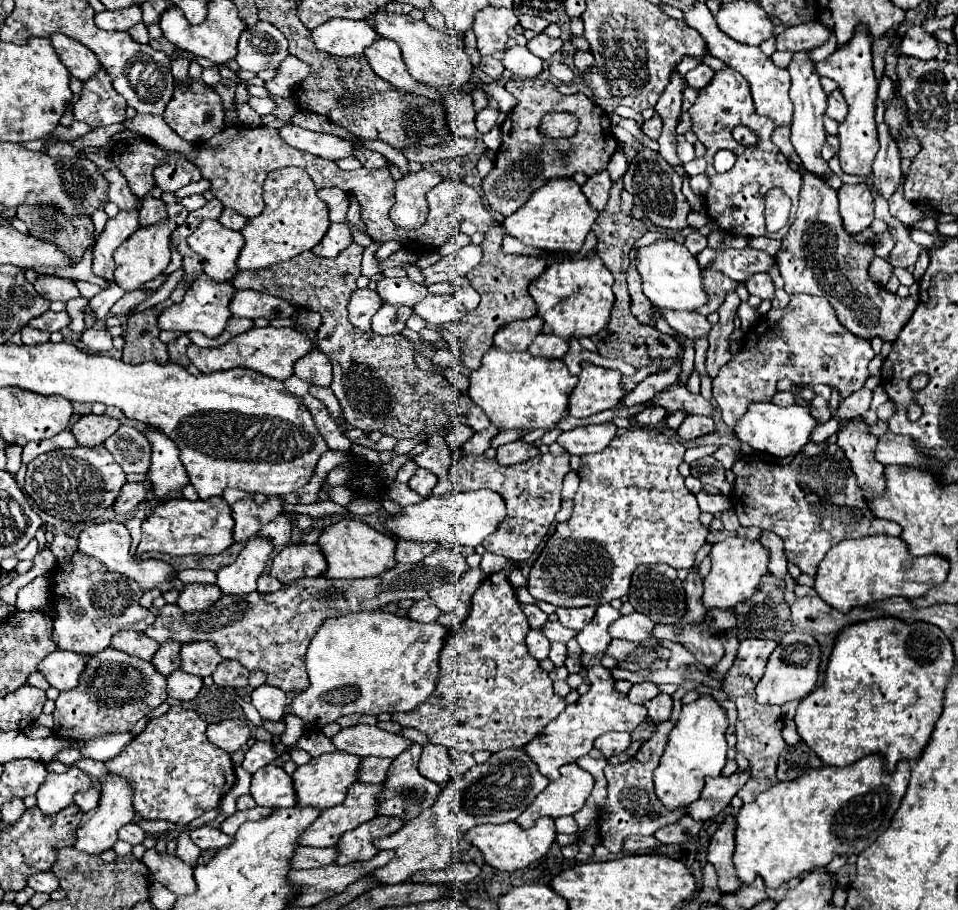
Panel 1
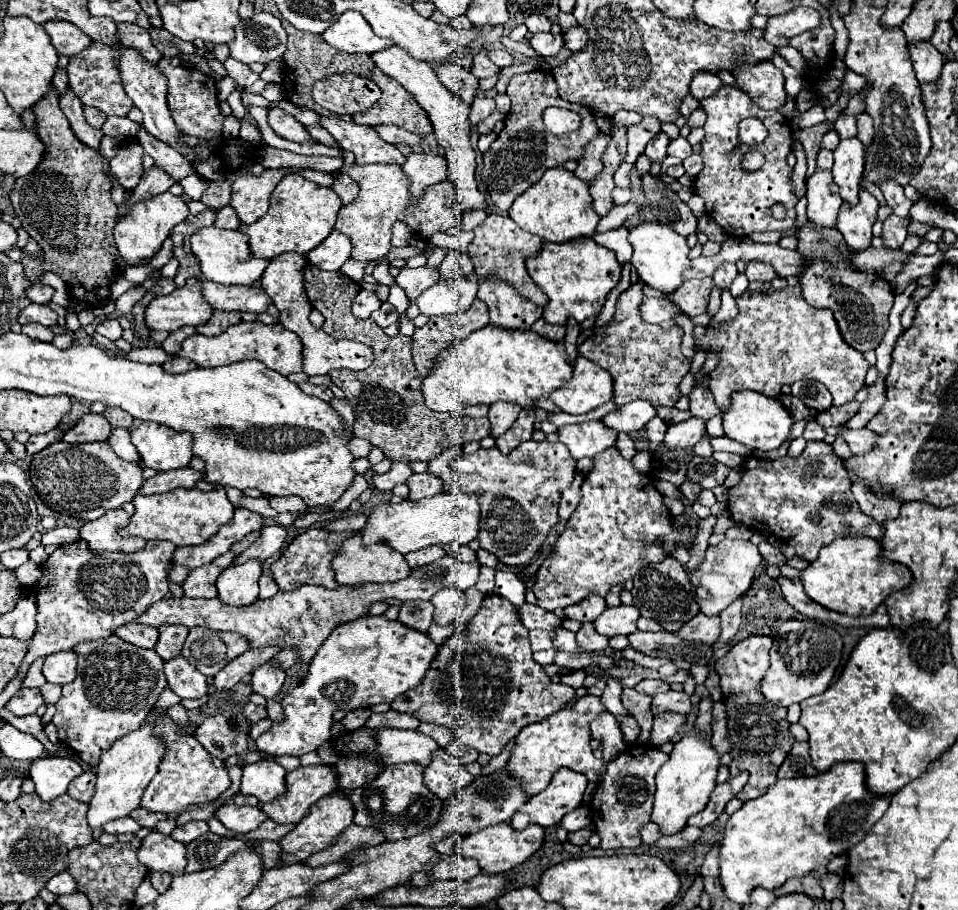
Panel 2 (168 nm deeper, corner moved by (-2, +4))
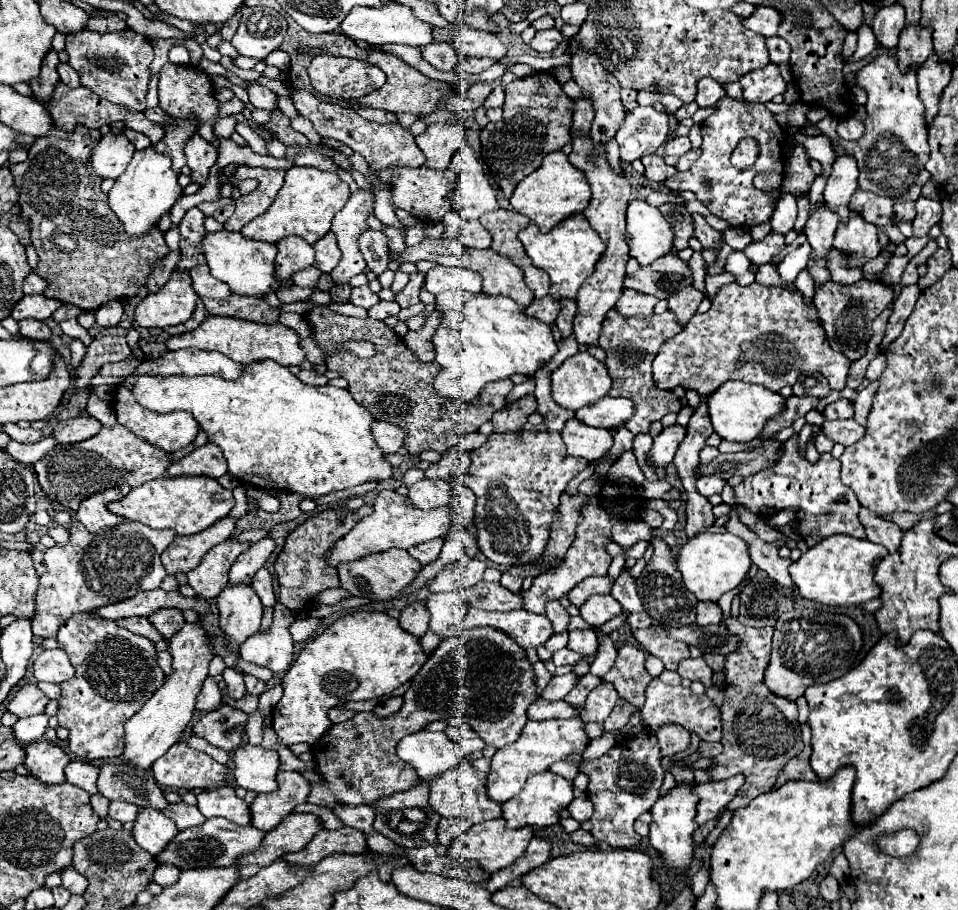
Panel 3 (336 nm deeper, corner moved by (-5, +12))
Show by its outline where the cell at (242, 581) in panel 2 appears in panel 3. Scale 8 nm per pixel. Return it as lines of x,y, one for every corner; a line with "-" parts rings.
236,584
236,588
226,586
218,596
220,632
226,640
228,652
238,652
244,640
258,634
262,620
262,602
252,592
252,586

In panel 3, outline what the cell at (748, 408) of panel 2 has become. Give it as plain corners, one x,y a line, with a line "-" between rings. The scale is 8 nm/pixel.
728,380
728,382
720,384
708,396
706,404
708,404
708,416
710,416
714,432
722,440
730,440
730,442
750,442
750,440
754,440
762,432
766,420
784,410
784,398
780,394
770,392
764,386
744,384
744,382
736,382
736,380

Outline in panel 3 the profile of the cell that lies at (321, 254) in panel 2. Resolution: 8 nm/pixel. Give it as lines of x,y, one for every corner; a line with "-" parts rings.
330,232
320,238
316,244
314,244
314,250
316,250
316,258
314,258
314,268
318,268
320,272
332,272
338,262
340,262
340,250
336,248
336,236
332,236

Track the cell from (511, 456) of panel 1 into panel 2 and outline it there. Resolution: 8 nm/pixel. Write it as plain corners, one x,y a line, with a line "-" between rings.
523,408
521,414
519,414
519,418
513,422
513,426
503,436
499,436
495,440
497,448
501,452
509,454
517,444
521,444
525,440
531,440
533,426
535,426
535,410
533,408

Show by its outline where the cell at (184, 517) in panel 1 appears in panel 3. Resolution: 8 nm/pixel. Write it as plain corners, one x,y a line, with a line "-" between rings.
174,476
156,478
132,488
118,502
110,502
108,510
130,520
144,522
152,528
172,528
176,534
196,534
224,518
234,506
234,496
230,490
222,488
210,476

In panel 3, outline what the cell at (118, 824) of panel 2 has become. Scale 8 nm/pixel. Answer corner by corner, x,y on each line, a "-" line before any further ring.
116,800
116,802
110,802
110,810
108,810
108,814
112,816
112,818
116,818
118,822
132,822
134,818
136,818
136,814
138,814
138,808
134,806
134,804
130,804
130,802
122,802
122,800

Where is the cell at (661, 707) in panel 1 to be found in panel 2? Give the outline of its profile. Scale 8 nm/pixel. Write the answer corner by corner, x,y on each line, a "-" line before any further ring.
663,712
663,714
657,714
655,716
655,722
653,722
653,736
651,736
651,744
653,746
661,746
665,742
671,742
677,734
677,728
685,722
685,716
683,714
677,714
677,712

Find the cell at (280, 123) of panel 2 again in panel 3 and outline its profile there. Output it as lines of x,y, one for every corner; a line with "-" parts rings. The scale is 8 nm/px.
252,80
252,82
248,82
246,92
248,92
248,98
250,98
252,106
264,108
268,112
270,112
270,108
276,108
276,94
272,90
268,90
266,86

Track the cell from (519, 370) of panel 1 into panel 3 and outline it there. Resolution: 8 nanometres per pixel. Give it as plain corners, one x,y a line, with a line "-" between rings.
440,292
434,304
442,314
440,326
432,336
436,362
442,366
434,380
440,396
472,400
488,382
510,378
512,374
532,376
558,352
550,326
526,316
508,296

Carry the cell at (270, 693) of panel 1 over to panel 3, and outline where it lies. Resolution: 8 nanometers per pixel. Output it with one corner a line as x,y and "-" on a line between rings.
280,602
274,606
274,618
266,632
252,636
240,648
240,656
248,662
268,666
274,674
288,670
294,658
294,640
288,632
294,616

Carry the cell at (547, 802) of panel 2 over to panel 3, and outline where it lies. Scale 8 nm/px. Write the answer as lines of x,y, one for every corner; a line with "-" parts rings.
542,772
532,776
532,780
528,780
522,788
520,794
516,794
512,800
508,800
502,810
504,810
504,818
508,822
508,828
522,828
522,826
532,826
532,828
546,828
546,826
554,826
560,820
560,810
568,808
568,804
574,800
572,794
572,782
566,778
560,778
558,774
552,772

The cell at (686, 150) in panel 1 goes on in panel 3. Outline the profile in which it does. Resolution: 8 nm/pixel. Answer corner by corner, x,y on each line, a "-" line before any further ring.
688,136
668,140
666,146
664,146
664,154
674,154
674,156
682,156
682,154
686,154
688,150
690,150
690,140
688,140

